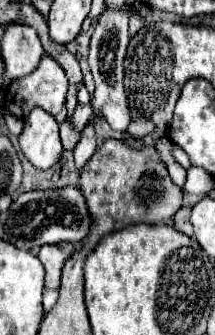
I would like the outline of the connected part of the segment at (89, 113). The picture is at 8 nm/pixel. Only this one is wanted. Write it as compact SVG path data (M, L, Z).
M89 103L89 105L77 105L77 109L75 109L75 113L73 113L73 125L75 125L75 129L81 131L91 119L103 119L103 115L95 113L91 103Z

